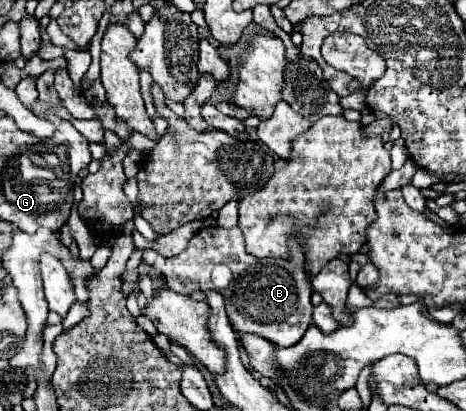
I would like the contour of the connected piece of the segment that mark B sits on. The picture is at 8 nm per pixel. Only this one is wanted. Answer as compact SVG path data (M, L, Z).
M202 228L196 232L188 244L188 248L174 256L164 258L154 250L144 250L144 262L156 268L160 274L164 274L170 290L176 290L178 294L192 294L194 290L216 290L210 274L214 266L226 264L234 280L226 290L218 290L226 300L226 312L230 318L230 324L240 334L256 334L262 336L276 346L292 346L296 344L304 334L306 328L312 324L312 286L308 276L304 274L304 256L298 248L298 244L292 240L292 258L254 258L244 250L244 236L240 228Z

